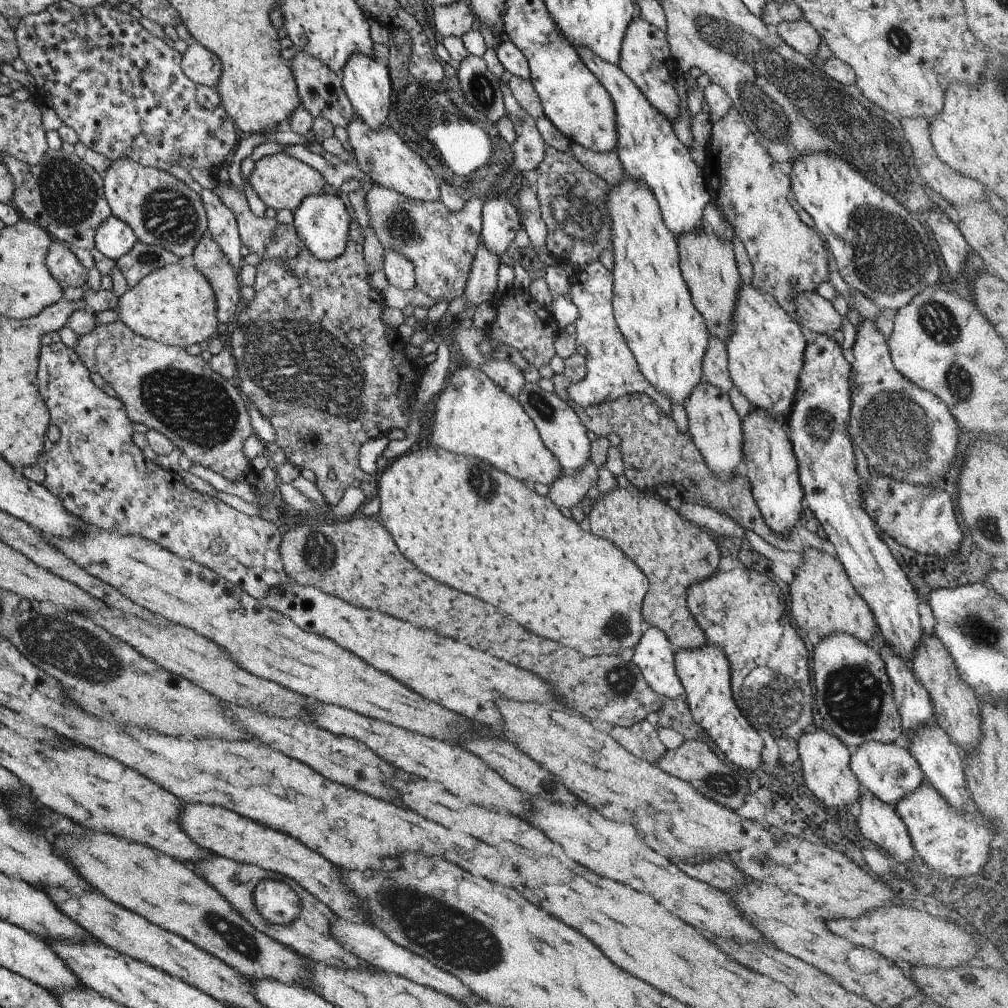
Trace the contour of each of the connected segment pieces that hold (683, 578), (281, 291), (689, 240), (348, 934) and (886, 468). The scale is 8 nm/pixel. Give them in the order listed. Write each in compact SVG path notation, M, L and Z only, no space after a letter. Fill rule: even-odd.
M619 486L595 500L588 513L588 520L590 531L594 535L615 544L647 577L648 589L642 598L640 610L644 626L654 626L661 630L674 651L703 646L707 640L688 611L686 590L690 584L707 578L717 571L720 554L711 534L683 518L674 506L662 501L657 495L639 490L632 493L625 487Z
M229 181L225 183L218 182L213 192L219 197L219 200L233 213L238 228L238 235L240 243L247 248L248 252L255 252L257 256L260 256L259 263L254 266L254 283L253 290L254 296L251 301L247 303L247 306L239 312L239 315L235 316L235 322L233 322L233 330L231 334L222 335L225 338L226 347L229 348L230 353L233 355L236 364L236 385L241 395L247 403L253 404L255 408L260 412L263 418L267 418L271 423L271 426L275 430L276 440L275 444L282 453L285 455L286 462L293 464L293 466L299 466L301 468L311 469L315 476L315 486L322 494L326 504L335 506L342 497L344 490L349 487L359 488L365 495L366 501L376 496L376 482L377 477L374 475L369 476L365 474L358 465L358 450L359 447L366 441L371 440L388 433L391 429L405 429L407 421L410 418L409 397L415 394L415 390L418 388L420 378L425 370L425 367L421 371L419 367L414 369L412 362L405 357L403 353L403 347L405 342L402 340L404 333L403 329L394 329L389 325L386 325L381 321L381 310L385 307L382 300L382 293L373 290L370 285L369 278L373 272L372 266L369 266L364 259L362 248L364 242L363 230L355 219L348 221L349 234L346 247L343 254L330 261L320 261L313 255L309 254L309 251L302 245L299 237L296 235L293 225L284 225L267 217L257 217L251 213L249 207L247 207L247 201L243 191L233 187ZM359 324L359 332L365 336L365 344L363 346L353 346L349 340L347 340L346 326L356 327Z
M707 227L678 234L674 238L678 250L679 270L691 295L691 302L704 318L709 335L723 342L728 337L732 306L736 304L737 289L741 280L735 267L732 245L717 237Z
M337 919L332 924L330 933L346 951L356 954L369 966L373 966L375 970L381 970L388 974L395 973L418 985L432 988L435 992L444 994L459 1002L479 1000L472 993L472 990L459 981L458 978L440 968L434 967L426 958L420 957L418 954L412 953L410 950L390 941L383 932L372 924L358 925L343 919Z
M861 319L862 321L854 328L854 341L851 347L851 354L853 354L853 362L851 362L850 375L849 375L849 390L850 390L850 413L848 414L848 426L847 432L849 438L853 439L853 442L860 448L864 454L869 468L878 473L883 473L888 477L893 477L896 481L909 481L913 485L919 486L919 488L927 489L931 486L937 486L933 484L933 478L937 478L941 474L941 470L945 470L945 466L949 466L949 458L953 458L955 454L955 442L957 442L957 429L956 420L951 416L951 413L947 410L945 403L937 398L934 394L920 389L915 386L910 380L907 380L900 372L895 370L892 365L892 360L889 358L890 352L886 340L875 327L875 322L869 319Z

